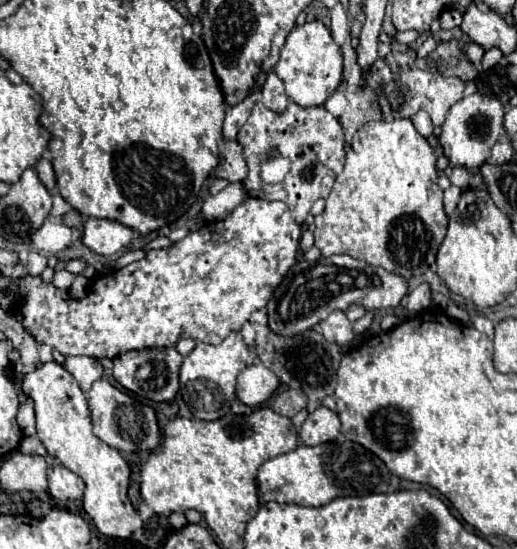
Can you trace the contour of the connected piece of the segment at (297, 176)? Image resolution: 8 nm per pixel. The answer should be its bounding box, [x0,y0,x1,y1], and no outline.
[238,101,344,225]

